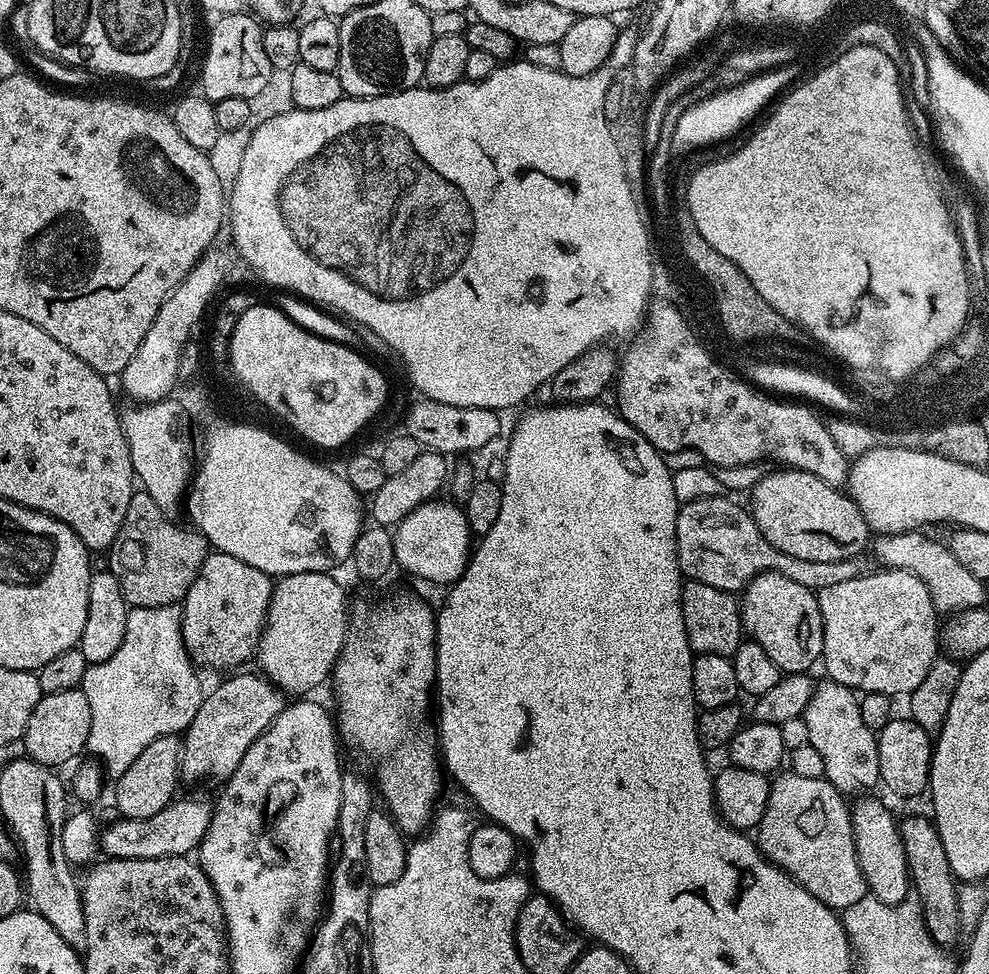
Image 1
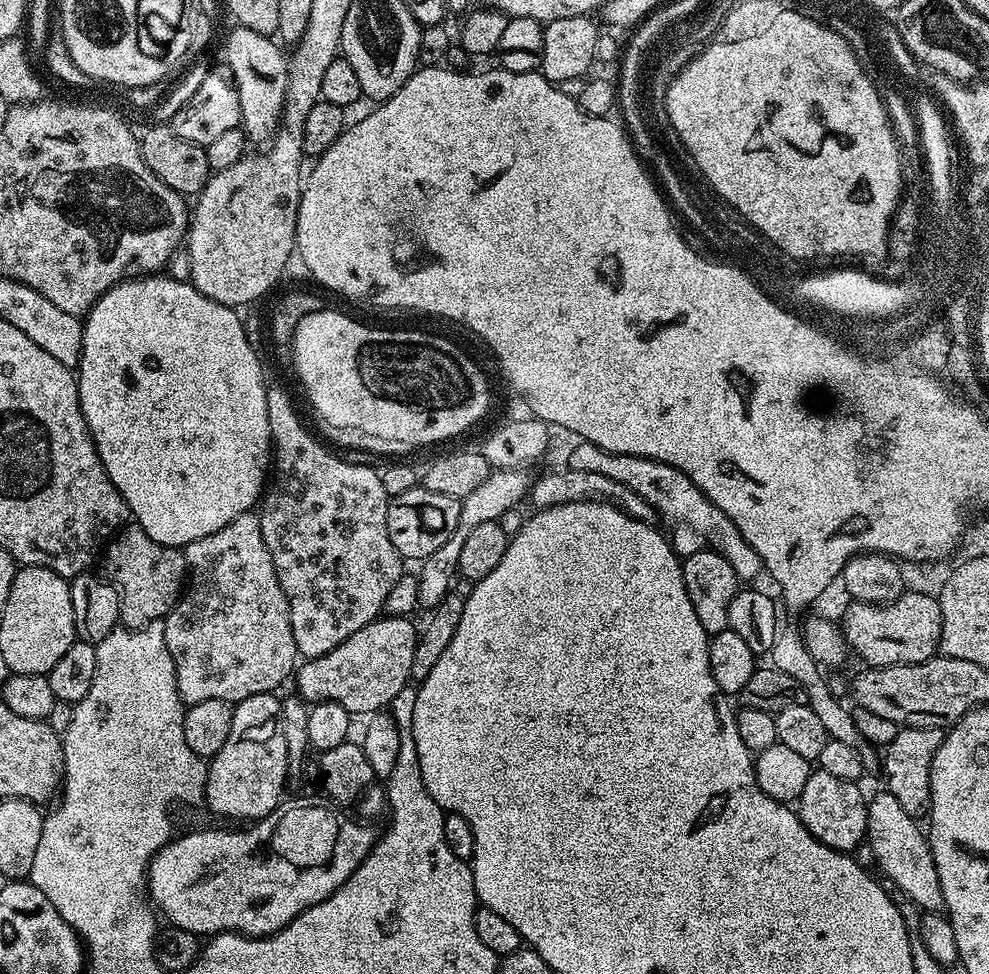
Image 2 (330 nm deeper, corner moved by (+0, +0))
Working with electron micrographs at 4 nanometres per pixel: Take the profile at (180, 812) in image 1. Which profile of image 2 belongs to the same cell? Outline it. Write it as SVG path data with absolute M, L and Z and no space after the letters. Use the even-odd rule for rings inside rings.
M263 692L235 701L230 734L222 750L211 757L204 787L204 804L216 816L255 822L269 816L282 802L288 779L288 751L282 738L279 695Z

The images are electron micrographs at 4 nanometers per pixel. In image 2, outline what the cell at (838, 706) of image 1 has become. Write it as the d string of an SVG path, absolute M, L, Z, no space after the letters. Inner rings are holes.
M880 790L873 800L871 797L867 806L866 848L872 851L877 866L884 871L883 879L897 893L900 891L906 899L913 900L920 910L940 912L944 908L942 882L938 878L938 866L934 866L934 854L928 845L925 829L916 825L919 824L917 817L906 814L906 810L902 810L902 805L898 803L898 798L894 798L894 794L886 790Z

